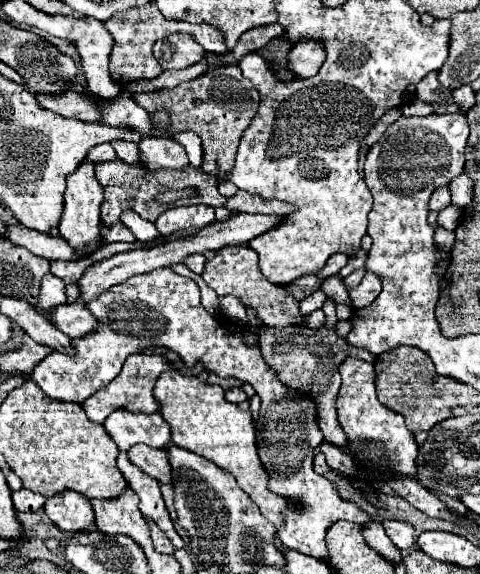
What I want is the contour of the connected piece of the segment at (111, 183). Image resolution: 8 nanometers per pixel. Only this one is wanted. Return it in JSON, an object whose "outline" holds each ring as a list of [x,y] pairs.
{"outline":[[[117,157],[113,161],[97,163],[95,165],[95,177],[97,177],[99,185],[105,189],[105,201],[101,203],[101,223],[103,223],[103,227],[111,227],[115,223],[121,223],[121,213],[127,211],[127,209],[139,213],[147,221],[157,221],[157,217],[165,209],[169,209],[171,205],[159,205],[155,201],[155,195],[159,191],[167,191],[167,189],[185,189],[185,187],[199,189],[197,197],[183,197],[183,199],[175,201],[173,205],[181,205],[181,203],[207,203],[211,207],[223,207],[227,203],[227,197],[223,197],[217,191],[217,181],[209,179],[203,171],[199,171],[195,167],[187,167],[183,171],[169,171],[169,169],[151,171],[149,167],[143,167],[141,163],[129,165],[129,163],[121,161]]]}

